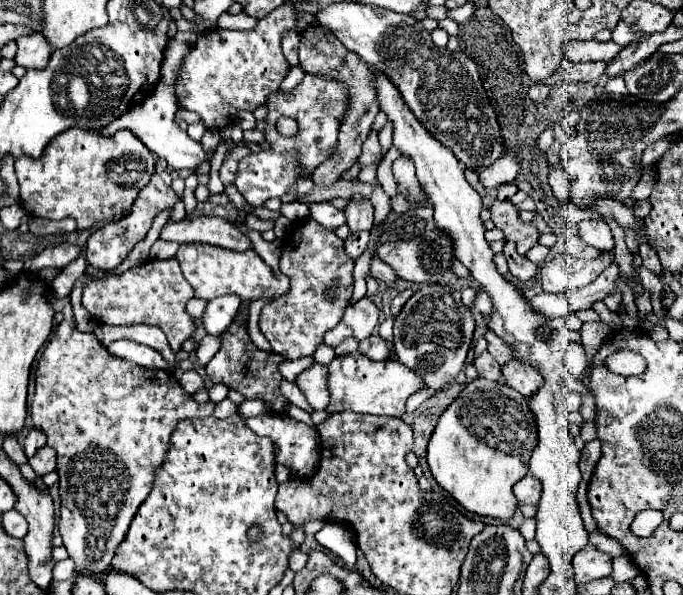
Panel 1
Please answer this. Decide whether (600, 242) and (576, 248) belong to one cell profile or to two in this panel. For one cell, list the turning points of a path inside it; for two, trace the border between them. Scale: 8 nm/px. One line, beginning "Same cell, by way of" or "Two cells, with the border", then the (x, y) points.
Two cells, with the border (577, 234), (579, 235), (579, 238), (582, 238), (587, 244), (597, 247), (601, 252)

